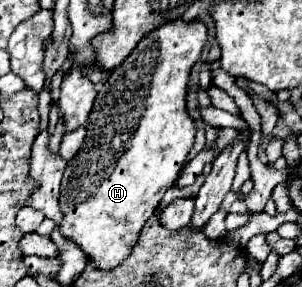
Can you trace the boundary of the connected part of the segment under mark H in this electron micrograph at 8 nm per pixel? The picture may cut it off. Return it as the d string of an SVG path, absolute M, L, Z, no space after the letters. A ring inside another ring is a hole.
M177 18L161 24L139 40L123 64L109 72L107 82L103 82L97 92L93 110L87 118L89 140L85 140L77 156L67 162L61 180L61 212L65 218L59 224L61 234L73 240L97 268L109 270L125 260L139 230L149 216L157 212L163 194L173 186L187 160L195 140L195 122L187 110L187 84L205 42L207 26L201 20L185 22L183 18Z

